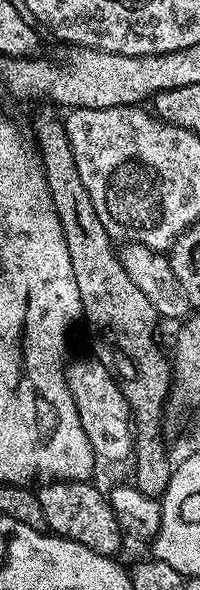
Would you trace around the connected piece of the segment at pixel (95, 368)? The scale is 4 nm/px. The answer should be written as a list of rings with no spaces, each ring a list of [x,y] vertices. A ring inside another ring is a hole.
[[[87,359],[88,361],[76,361],[67,366],[68,390],[80,413],[82,429],[86,431],[86,437],[90,439],[92,449],[97,458],[108,461],[129,460],[134,449],[134,430],[132,427],[132,412],[118,387],[112,373],[101,361]]]

